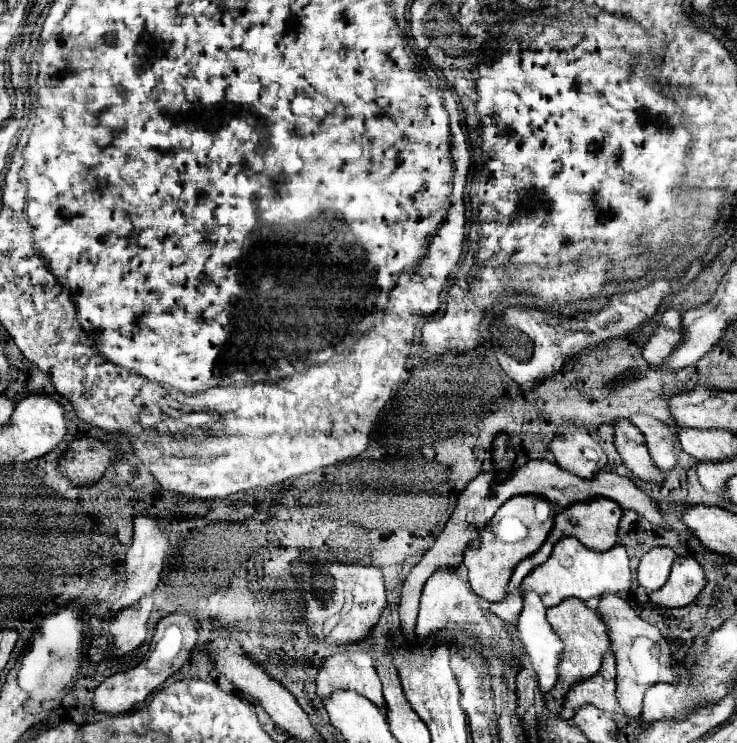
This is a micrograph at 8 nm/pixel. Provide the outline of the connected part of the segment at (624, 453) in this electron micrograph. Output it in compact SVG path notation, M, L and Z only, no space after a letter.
M630 442L630 444L616 444L616 450L624 462L624 466L640 480L646 480L646 482L656 482L656 484L662 484L664 482L664 472L656 470L652 460L648 460L648 450L644 450L644 444L638 442Z

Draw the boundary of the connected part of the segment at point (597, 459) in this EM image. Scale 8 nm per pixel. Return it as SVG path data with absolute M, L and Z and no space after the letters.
M550 442L546 452L554 456L560 468L584 478L606 466L606 454L598 442Z

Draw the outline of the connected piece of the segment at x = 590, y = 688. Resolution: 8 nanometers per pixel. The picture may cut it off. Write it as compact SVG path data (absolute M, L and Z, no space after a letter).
M602 672L592 676L592 680L582 680L576 688L572 688L572 692L568 692L560 716L572 718L586 704L592 704L606 712L620 712L620 706L616 702L616 680L606 678Z

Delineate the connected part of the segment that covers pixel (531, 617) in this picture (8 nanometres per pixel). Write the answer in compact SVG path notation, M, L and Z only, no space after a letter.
M524 592L522 594L524 598L524 608L520 612L520 618L518 618L518 624L516 624L516 630L518 630L518 640L522 642L530 662L532 662L532 668L534 672L538 674L538 684L540 684L540 694L542 696L548 696L548 692L556 686L558 682L558 664L562 660L562 654L564 654L564 642L560 640L560 636L556 636L552 624L548 622L546 618L546 608L540 600L540 596L536 592Z

